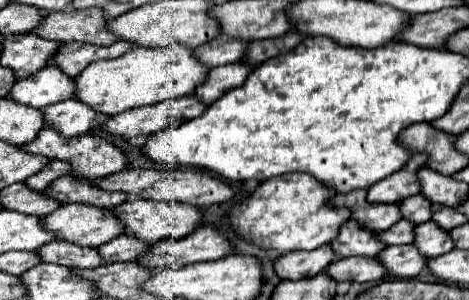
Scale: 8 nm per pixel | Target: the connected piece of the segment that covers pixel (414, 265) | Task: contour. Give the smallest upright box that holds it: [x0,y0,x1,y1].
[376,244,426,278]

